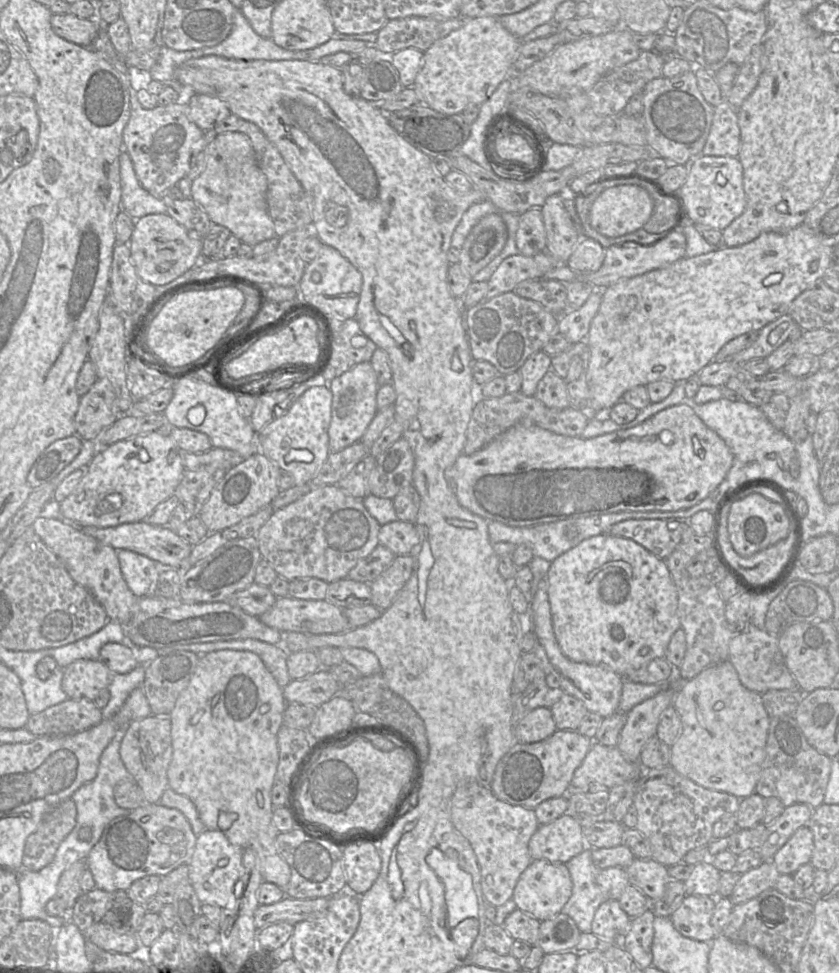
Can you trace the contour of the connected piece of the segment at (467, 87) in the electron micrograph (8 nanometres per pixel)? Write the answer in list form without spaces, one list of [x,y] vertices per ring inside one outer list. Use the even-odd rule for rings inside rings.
[[[499,17],[468,19],[464,25],[434,42],[424,52],[424,61],[413,87],[421,104],[445,115],[460,114],[468,105],[482,105],[506,79],[521,39],[500,23]]]

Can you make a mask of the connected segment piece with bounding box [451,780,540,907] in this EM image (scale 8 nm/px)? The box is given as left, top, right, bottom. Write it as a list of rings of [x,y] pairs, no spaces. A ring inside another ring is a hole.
[[[465,780],[452,796],[451,821],[474,850],[484,897],[495,907],[503,905],[512,898],[520,875],[533,861],[528,844],[540,826],[534,809],[502,801],[494,795],[491,788],[484,787],[475,780]]]

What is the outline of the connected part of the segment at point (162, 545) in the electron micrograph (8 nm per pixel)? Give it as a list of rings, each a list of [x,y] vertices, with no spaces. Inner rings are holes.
[[[63,518],[63,522],[86,535],[89,535],[96,540],[113,547],[115,550],[129,550],[159,562],[164,568],[173,568],[178,571],[179,567],[182,565],[182,562],[190,556],[193,547],[167,526],[156,526],[147,521],[126,523],[109,528],[81,526],[78,523],[65,518]]]

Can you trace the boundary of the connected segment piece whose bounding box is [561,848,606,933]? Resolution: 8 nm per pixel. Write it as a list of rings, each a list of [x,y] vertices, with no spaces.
[[[592,849],[583,852],[565,863],[572,880],[572,894],[561,913],[571,917],[582,933],[591,932],[594,914],[606,897],[597,884],[602,869],[592,860]]]

